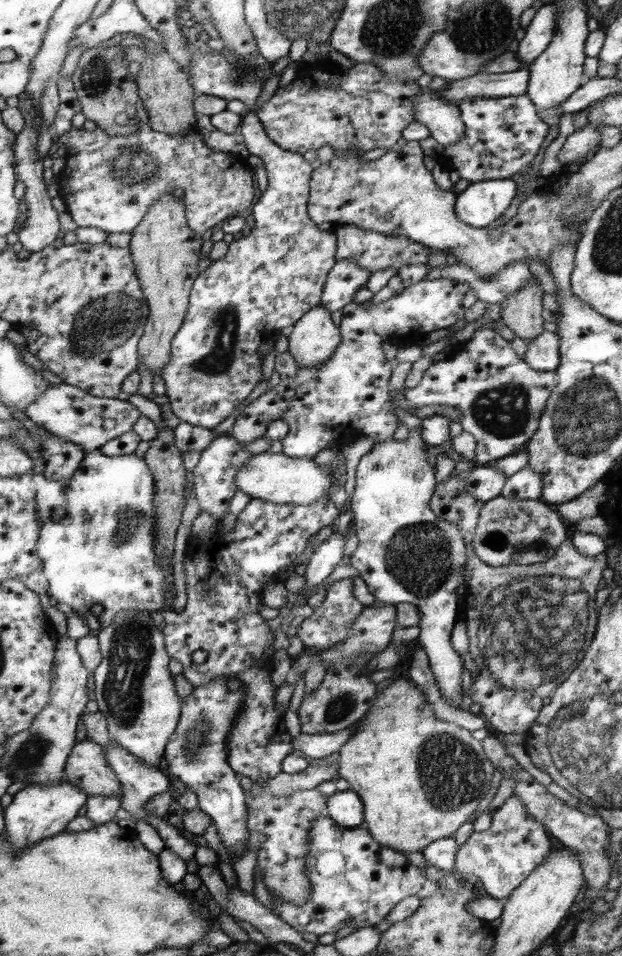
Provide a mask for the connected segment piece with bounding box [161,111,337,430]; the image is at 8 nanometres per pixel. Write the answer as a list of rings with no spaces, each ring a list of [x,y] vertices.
[[[245,111],[241,120],[240,134],[244,137],[246,148],[249,154],[254,154],[262,159],[263,167],[267,172],[267,187],[260,193],[256,204],[252,206],[252,216],[254,216],[254,227],[252,232],[238,240],[233,240],[228,247],[225,256],[219,260],[212,261],[208,268],[205,268],[198,278],[193,282],[193,289],[189,294],[189,305],[186,316],[182,321],[181,327],[171,340],[171,357],[170,362],[161,370],[162,380],[165,382],[166,393],[172,412],[182,421],[188,424],[200,426],[201,428],[215,429],[222,421],[226,420],[237,406],[240,406],[252,389],[261,382],[262,367],[260,355],[256,354],[256,348],[264,343],[264,338],[272,339],[272,330],[280,330],[286,326],[293,324],[302,318],[311,308],[321,304],[321,296],[324,283],[328,278],[329,272],[333,269],[334,263],[337,261],[337,236],[332,227],[321,227],[312,220],[307,211],[307,200],[309,199],[310,179],[313,173],[312,165],[306,161],[302,155],[295,152],[288,152],[286,149],[280,148],[269,139],[267,132],[263,129],[260,115],[254,115]]]

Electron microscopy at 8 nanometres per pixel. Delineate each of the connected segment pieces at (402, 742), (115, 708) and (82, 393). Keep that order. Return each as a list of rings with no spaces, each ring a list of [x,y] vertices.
[[[402,678],[391,681],[384,691],[377,694],[374,699],[372,709],[368,711],[361,720],[356,722],[356,732],[344,743],[344,746],[338,751],[338,768],[337,774],[340,778],[344,778],[350,784],[350,789],[358,793],[360,800],[363,802],[364,825],[370,831],[372,838],[388,848],[393,848],[402,853],[418,852],[424,850],[431,842],[454,836],[456,830],[466,822],[467,818],[474,813],[474,809],[478,808],[480,800],[486,796],[490,790],[490,782],[492,774],[496,768],[491,760],[486,758],[481,740],[472,737],[472,733],[457,724],[441,720],[434,714],[432,705],[428,703],[425,694],[408,678]]]
[[[122,609],[114,615],[112,624],[98,631],[97,637],[103,656],[101,664],[92,674],[95,682],[94,701],[98,703],[98,711],[106,716],[109,733],[116,743],[144,764],[159,768],[168,740],[174,734],[181,715],[181,696],[175,687],[175,676],[168,668],[172,657],[166,650],[164,633],[154,624],[151,611]]]
[[[64,382],[51,384],[45,394],[39,395],[39,398],[24,410],[36,425],[54,436],[78,444],[84,454],[100,450],[108,441],[132,431],[136,420],[142,415],[128,400],[94,396],[85,389]]]

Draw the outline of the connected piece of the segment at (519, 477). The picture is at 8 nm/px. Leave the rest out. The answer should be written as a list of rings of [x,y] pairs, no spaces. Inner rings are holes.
[[[524,468],[506,479],[506,485],[500,496],[518,498],[518,500],[538,500],[542,495],[542,477],[536,470]]]

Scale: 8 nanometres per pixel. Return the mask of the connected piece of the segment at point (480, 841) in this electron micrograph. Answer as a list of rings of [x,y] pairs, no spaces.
[[[512,795],[492,811],[492,818],[492,824],[486,831],[473,831],[459,846],[454,874],[462,879],[465,874],[473,874],[478,878],[483,894],[504,900],[543,860],[548,859],[548,854],[558,844],[540,821],[527,814],[526,807],[517,796]]]

